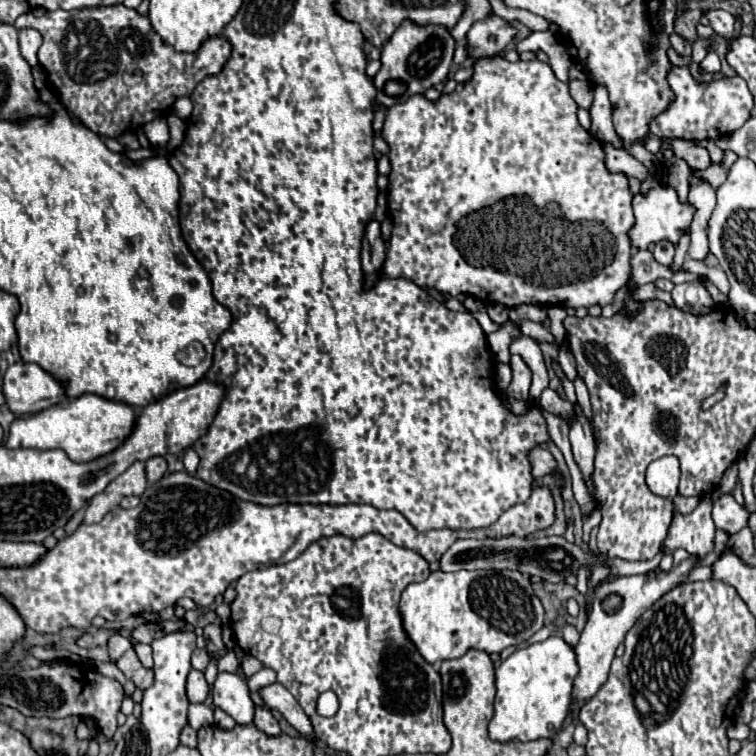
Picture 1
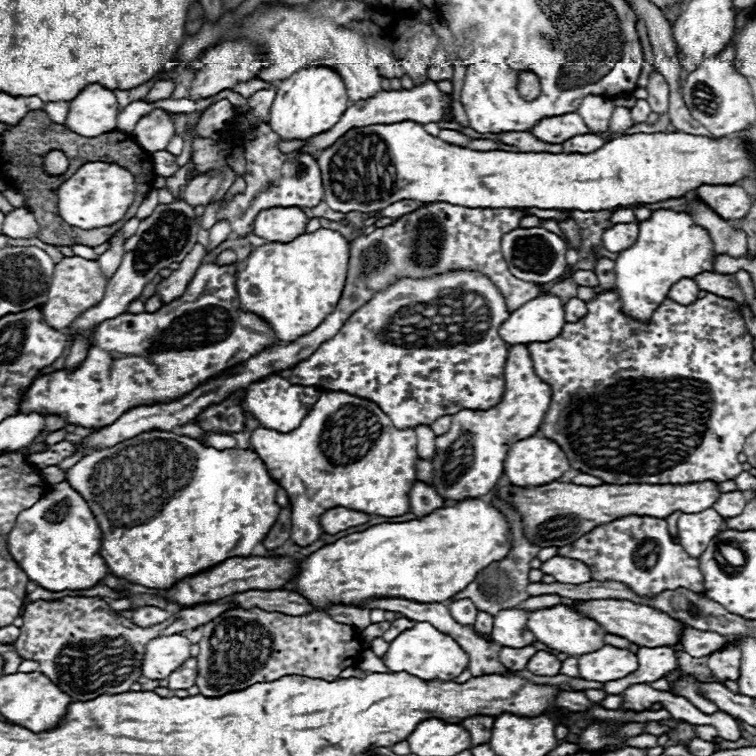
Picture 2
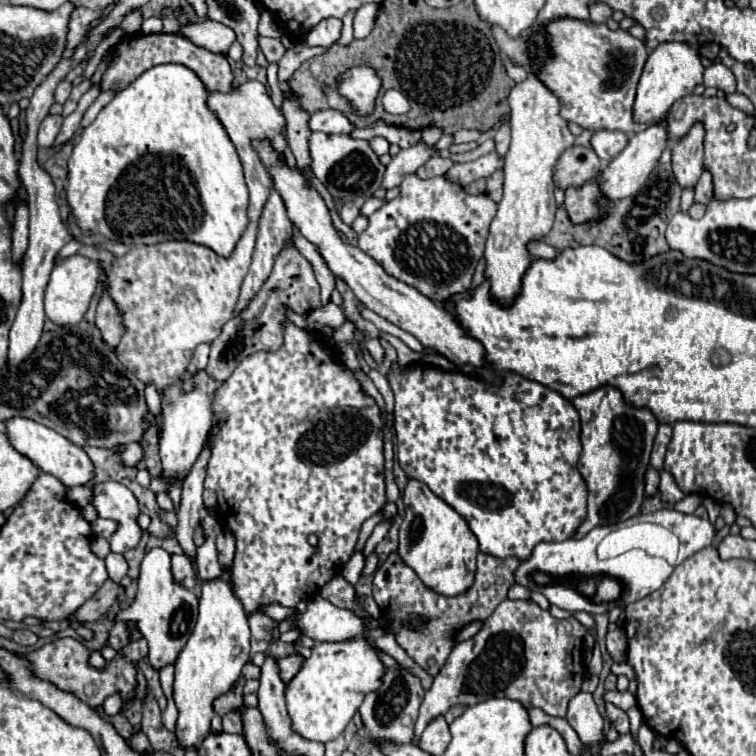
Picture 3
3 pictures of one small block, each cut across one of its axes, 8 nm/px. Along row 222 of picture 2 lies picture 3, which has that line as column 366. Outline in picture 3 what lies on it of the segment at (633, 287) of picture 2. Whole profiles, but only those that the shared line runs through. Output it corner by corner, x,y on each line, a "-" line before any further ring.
366,638
316,644
312,656
304,660
302,670
286,688
286,706
294,730
314,742
338,738
358,712
364,696
378,690
384,672
386,668
378,656
378,648

